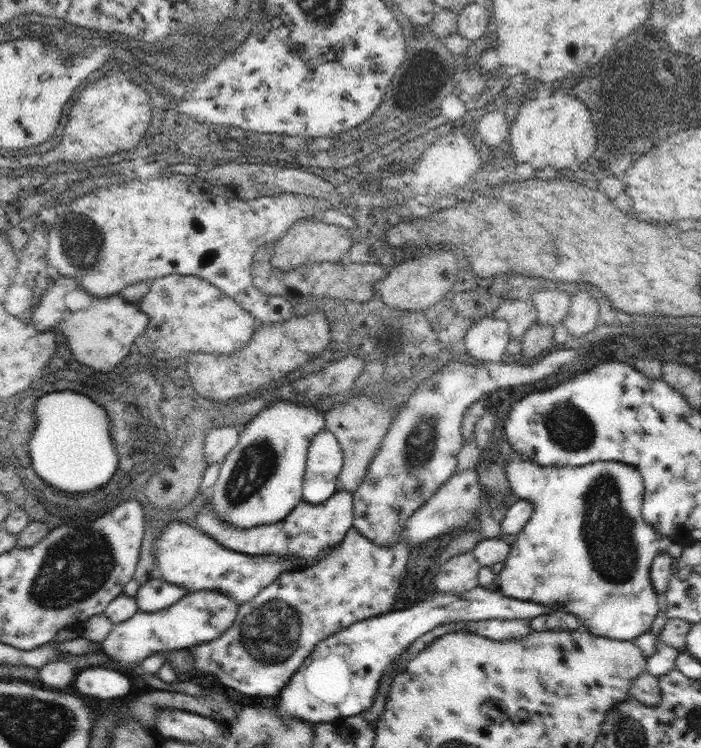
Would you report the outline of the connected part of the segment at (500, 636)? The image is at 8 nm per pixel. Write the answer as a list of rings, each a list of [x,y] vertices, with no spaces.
[[[465,620],[465,630],[457,632],[461,636],[477,636],[477,638],[491,638],[491,640],[507,640],[507,638],[521,638],[531,632],[527,620]]]

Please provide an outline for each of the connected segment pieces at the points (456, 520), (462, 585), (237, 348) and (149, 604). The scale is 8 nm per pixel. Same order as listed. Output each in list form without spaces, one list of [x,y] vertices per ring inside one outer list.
[[[467,470],[467,472],[459,472],[459,474],[453,474],[449,478],[447,484],[443,484],[443,488],[439,488],[439,492],[435,492],[423,508],[419,508],[419,512],[415,512],[415,516],[411,516],[411,520],[407,520],[405,524],[405,534],[403,534],[403,542],[405,544],[421,544],[421,542],[429,542],[431,538],[437,538],[437,536],[443,536],[447,532],[451,532],[453,528],[463,528],[469,520],[475,518],[475,510],[477,510],[477,504],[479,504],[479,498],[481,494],[487,498],[495,518],[499,518],[513,502],[517,502],[517,496],[511,496],[511,500],[505,504],[501,496],[487,496],[479,484],[479,476],[475,470]]]
[[[473,552],[457,554],[451,560],[443,562],[437,572],[433,572],[433,588],[437,592],[467,592],[477,586],[477,572],[481,564]]]
[[[163,276],[149,282],[149,292],[137,302],[137,308],[147,314],[149,324],[145,338],[151,340],[151,352],[157,360],[175,360],[183,352],[231,356],[239,354],[257,330],[257,320],[243,310],[231,296],[225,296],[217,286],[193,276]]]
[[[149,580],[141,586],[141,590],[137,590],[137,606],[139,610],[157,612],[171,604],[177,604],[183,596],[187,596],[187,592],[181,588],[165,584],[163,580]]]

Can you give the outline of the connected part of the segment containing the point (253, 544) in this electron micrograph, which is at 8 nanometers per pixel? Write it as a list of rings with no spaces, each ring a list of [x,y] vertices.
[[[339,488],[329,500],[323,504],[309,504],[309,502],[299,502],[285,518],[283,522],[275,522],[271,526],[261,526],[261,528],[249,528],[249,530],[237,530],[237,528],[227,528],[221,526],[213,512],[211,504],[207,500],[207,506],[203,506],[197,514],[197,524],[195,528],[201,530],[203,534],[213,536],[217,544],[231,552],[241,552],[245,556],[275,556],[283,562],[291,562],[287,572],[291,570],[305,570],[317,562],[317,556],[321,552],[329,554],[347,534],[347,530],[353,526],[353,494]]]

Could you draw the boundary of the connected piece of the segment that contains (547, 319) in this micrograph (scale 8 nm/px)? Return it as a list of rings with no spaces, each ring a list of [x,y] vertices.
[[[541,290],[533,294],[531,300],[537,310],[537,324],[553,328],[565,320],[571,306],[571,292]]]

